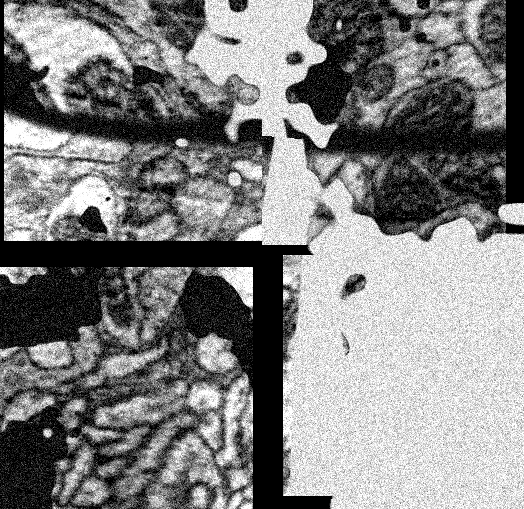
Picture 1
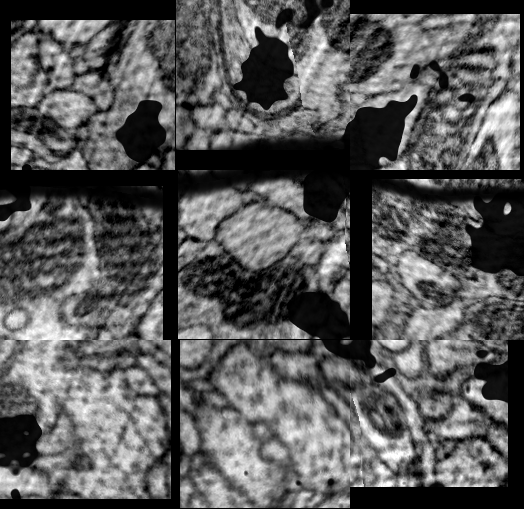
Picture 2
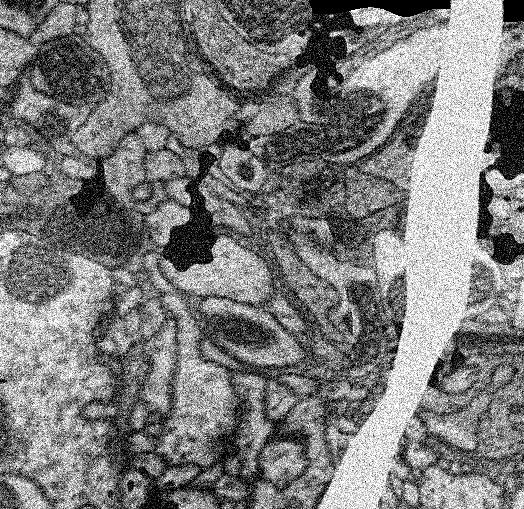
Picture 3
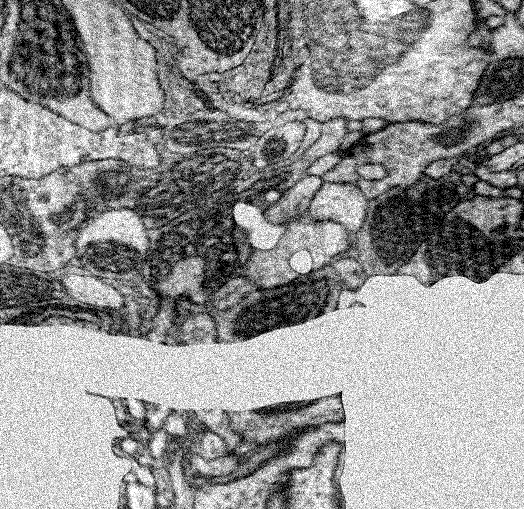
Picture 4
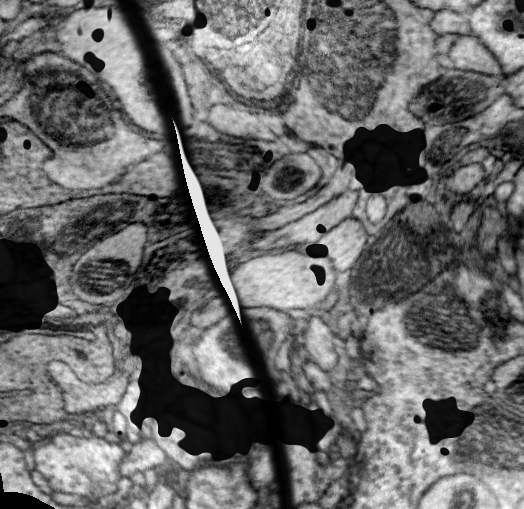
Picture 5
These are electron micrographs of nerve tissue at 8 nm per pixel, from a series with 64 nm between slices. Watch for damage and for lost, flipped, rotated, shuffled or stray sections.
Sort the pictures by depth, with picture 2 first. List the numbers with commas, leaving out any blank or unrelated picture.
2, 4, 5, 3, 1

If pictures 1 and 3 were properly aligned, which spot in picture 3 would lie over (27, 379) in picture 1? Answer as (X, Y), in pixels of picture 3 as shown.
(466, 405)

